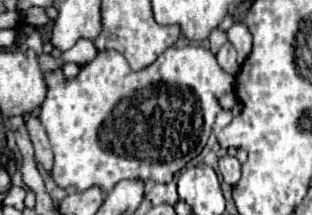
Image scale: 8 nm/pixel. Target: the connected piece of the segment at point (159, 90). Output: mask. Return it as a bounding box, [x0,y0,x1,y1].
[40,45,234,193]

